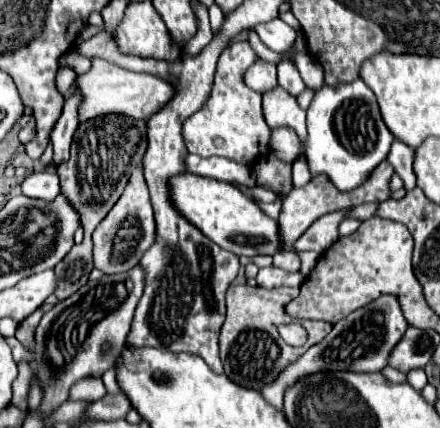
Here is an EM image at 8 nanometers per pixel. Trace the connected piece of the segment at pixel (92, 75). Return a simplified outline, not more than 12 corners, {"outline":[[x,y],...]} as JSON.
{"outline":[[101,57],[77,77],[79,123],[147,119],[171,85]]}

